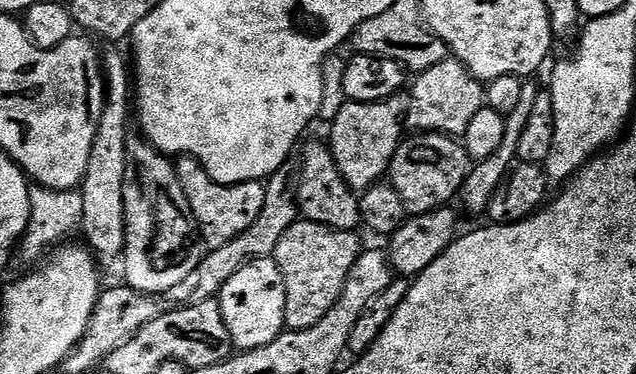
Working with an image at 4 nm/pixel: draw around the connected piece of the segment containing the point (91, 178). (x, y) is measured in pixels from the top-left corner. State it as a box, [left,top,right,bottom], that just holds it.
[79,48,133,259]

